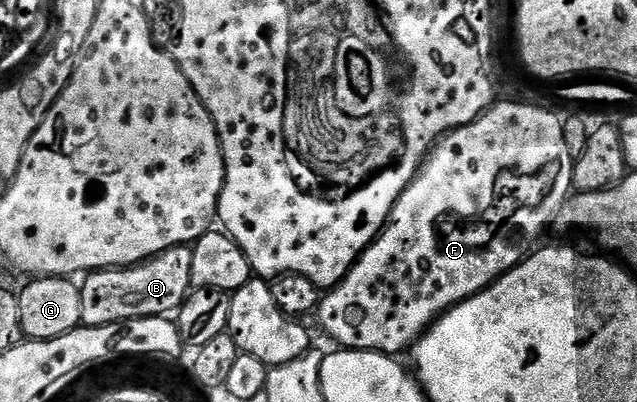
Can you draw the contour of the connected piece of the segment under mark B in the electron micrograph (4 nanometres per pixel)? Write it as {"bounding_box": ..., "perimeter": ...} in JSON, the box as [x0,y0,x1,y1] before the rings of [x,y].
{"bounding_box":[80,246,192,326],"perimeter":[[[173,246],[155,258],[147,258],[137,266],[111,268],[87,273],[81,279],[80,305],[83,326],[103,326],[127,322],[133,318],[170,316],[186,301],[192,289],[192,249]]]}

